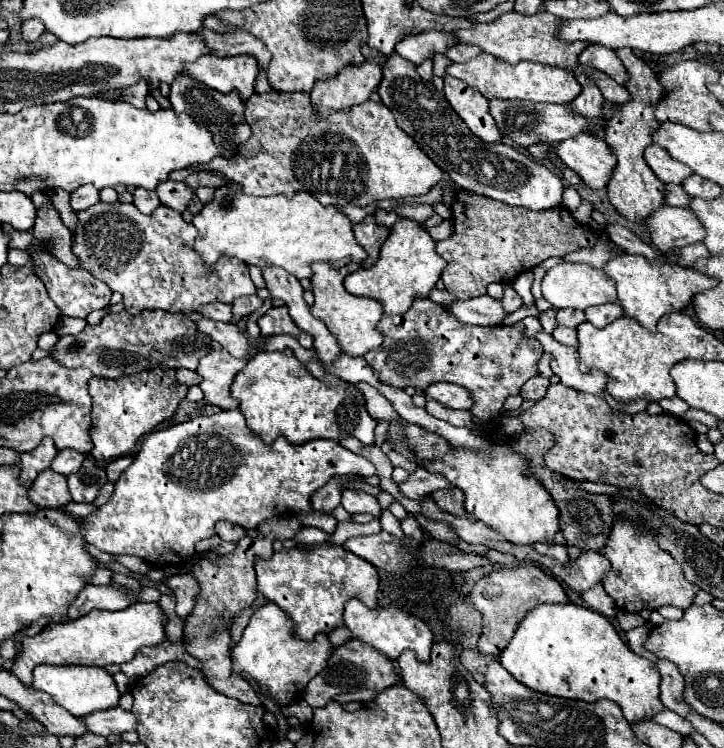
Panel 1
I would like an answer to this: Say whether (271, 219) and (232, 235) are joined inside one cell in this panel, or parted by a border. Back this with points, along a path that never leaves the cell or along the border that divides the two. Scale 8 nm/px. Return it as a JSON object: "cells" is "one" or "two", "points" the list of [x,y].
{"cells":"one","points":[[255,235]]}

